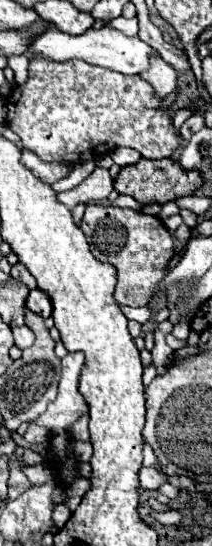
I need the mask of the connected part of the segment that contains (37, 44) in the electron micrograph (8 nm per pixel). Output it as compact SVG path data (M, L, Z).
M49 27L45 33L41 33L39 37L33 39L31 49L33 55L41 55L41 57L49 57L53 61L67 61L67 59L83 59L91 65L99 65L99 67L107 67L113 69L117 73L123 75L139 75L143 71L149 69L149 57L155 53L155 49L151 45L147 45L145 41L141 41L139 37L127 37L115 29L103 27L103 29L89 29L83 35L69 35L63 33L55 27Z

